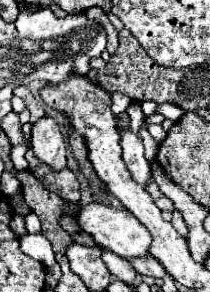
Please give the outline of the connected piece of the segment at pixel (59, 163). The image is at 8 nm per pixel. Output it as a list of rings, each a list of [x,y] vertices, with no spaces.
[[[44,116],[32,126],[30,146],[34,154],[50,168],[54,170],[66,168],[66,142],[64,136],[60,134],[58,124],[52,118]]]

